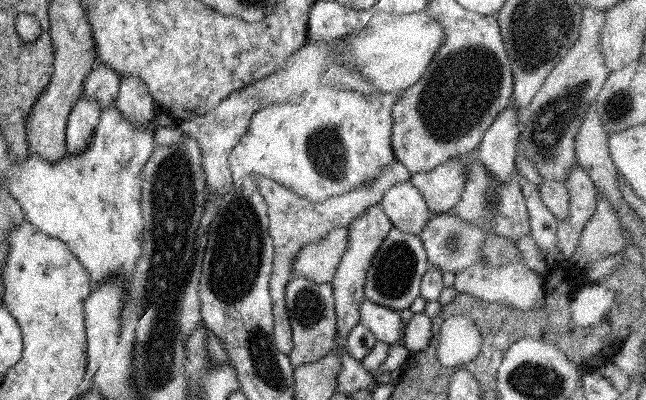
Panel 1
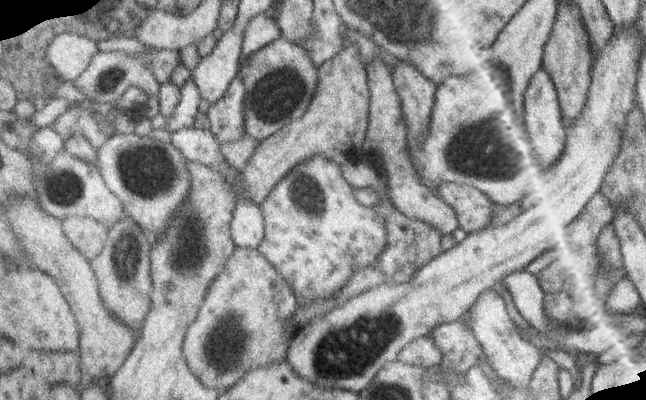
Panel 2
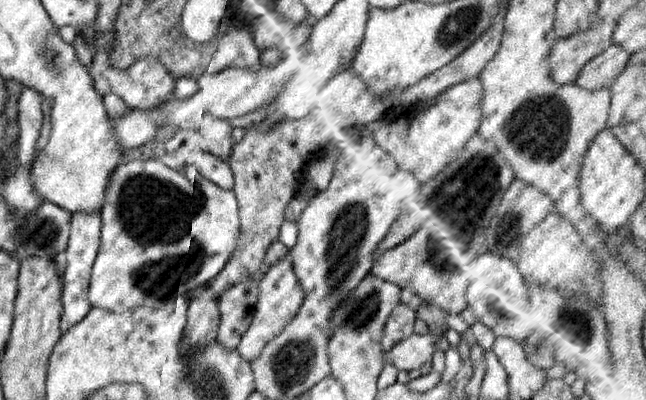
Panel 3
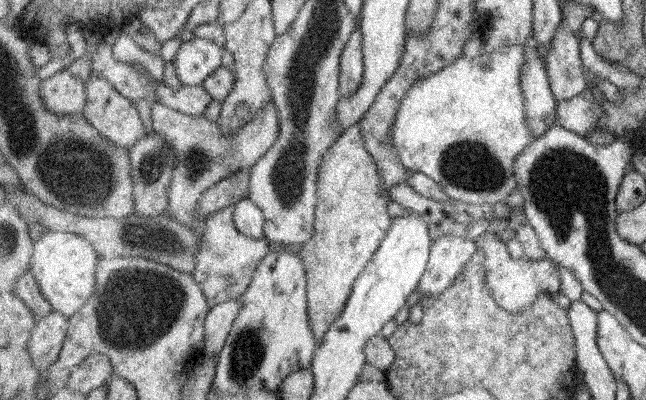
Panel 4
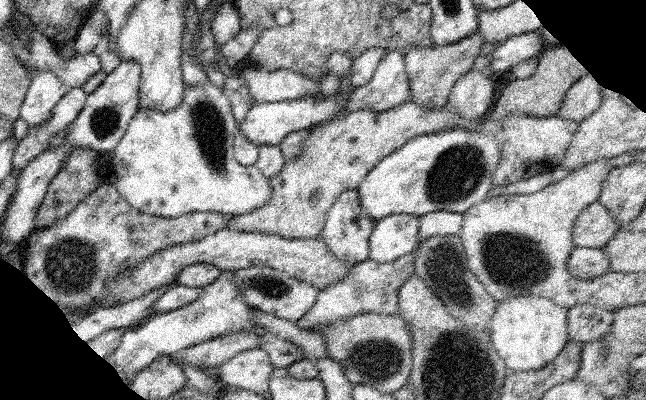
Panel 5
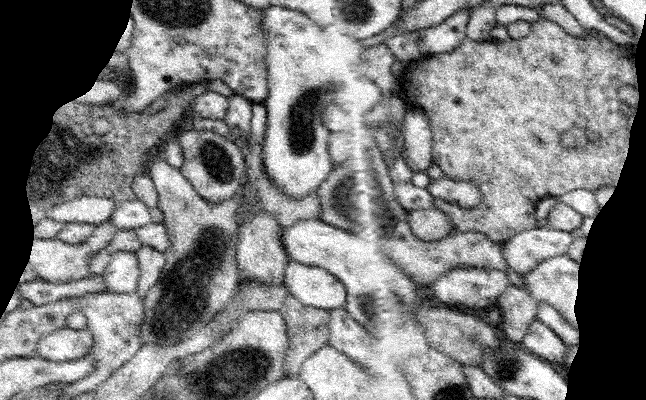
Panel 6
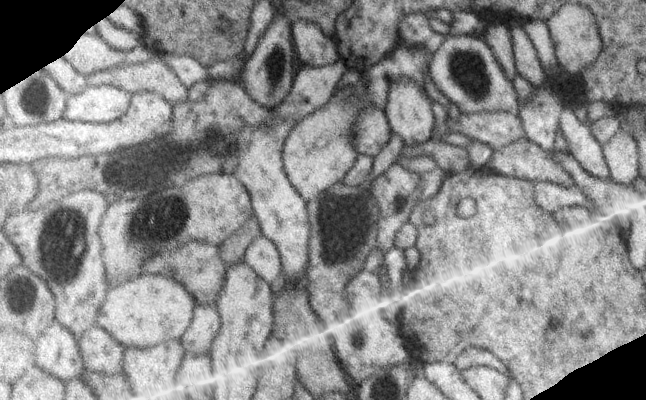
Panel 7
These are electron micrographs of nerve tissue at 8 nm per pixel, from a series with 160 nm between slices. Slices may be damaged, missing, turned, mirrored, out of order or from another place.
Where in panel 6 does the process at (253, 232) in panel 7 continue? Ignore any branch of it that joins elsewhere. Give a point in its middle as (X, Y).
(308, 332)

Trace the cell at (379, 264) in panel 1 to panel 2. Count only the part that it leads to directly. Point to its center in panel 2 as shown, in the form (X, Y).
(225, 114)

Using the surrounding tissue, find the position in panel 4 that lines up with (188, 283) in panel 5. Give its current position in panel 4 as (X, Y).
(350, 44)

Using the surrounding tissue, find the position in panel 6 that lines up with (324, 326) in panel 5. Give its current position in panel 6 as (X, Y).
(206, 250)

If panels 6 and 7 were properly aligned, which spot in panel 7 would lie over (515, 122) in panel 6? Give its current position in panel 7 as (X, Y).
(515, 280)

